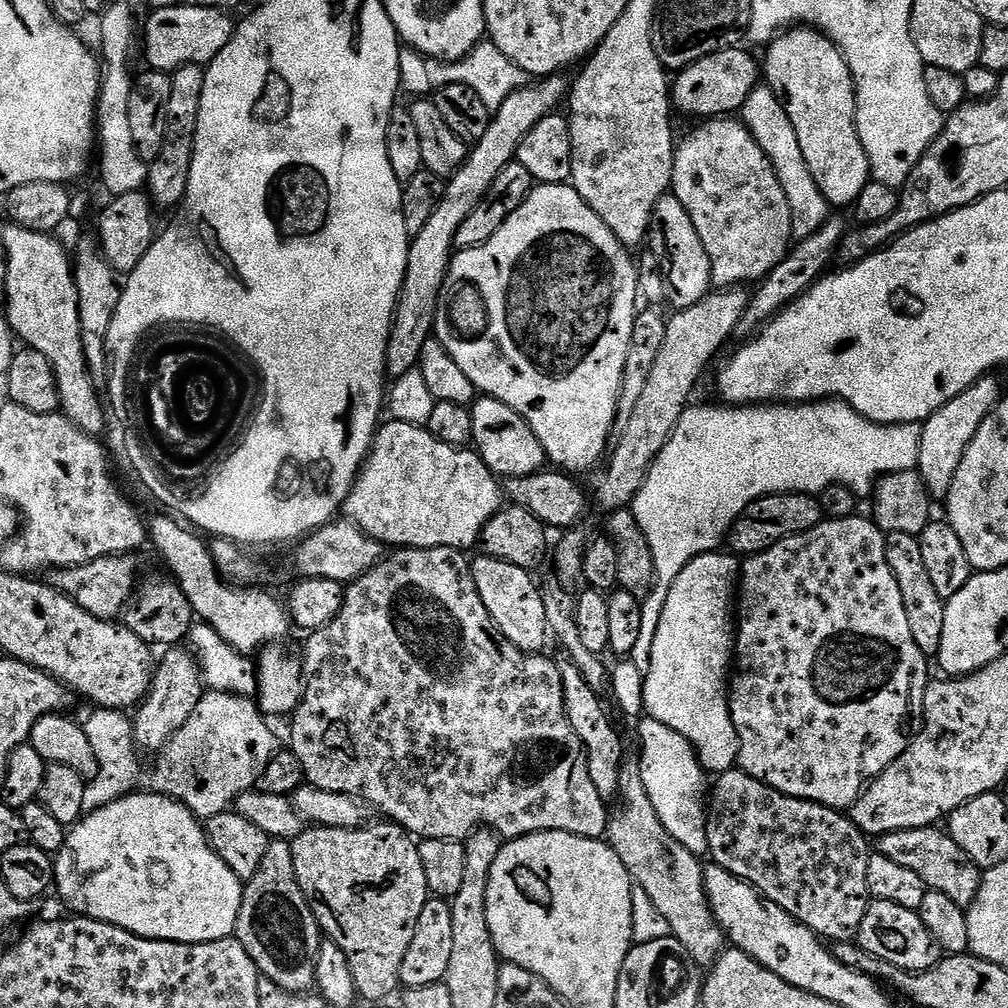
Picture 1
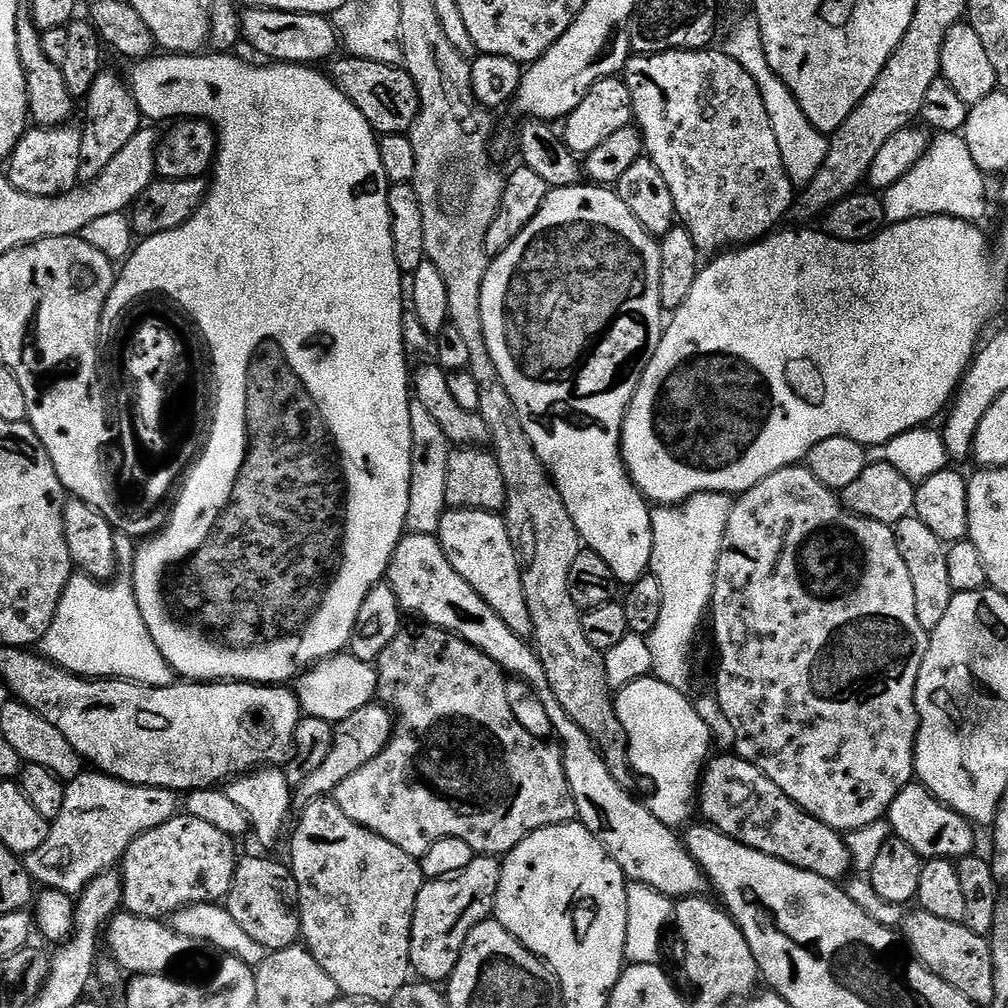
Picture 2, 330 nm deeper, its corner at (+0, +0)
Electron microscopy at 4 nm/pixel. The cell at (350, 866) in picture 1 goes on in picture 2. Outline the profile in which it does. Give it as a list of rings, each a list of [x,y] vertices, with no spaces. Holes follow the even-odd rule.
[[[321,798],[312,800],[310,803],[303,805],[299,811],[300,821],[297,822],[296,829],[292,832],[290,867],[294,878],[298,882],[300,917],[302,918],[300,931],[303,943],[308,951],[314,954],[314,958],[318,958],[318,966],[322,966],[322,970],[326,970],[326,974],[330,974],[330,978],[334,978],[338,990],[345,997],[354,1000],[390,1002],[394,998],[394,994],[398,994],[398,990],[402,990],[402,986],[409,983],[410,980],[412,966],[410,962],[410,930],[414,922],[414,902],[418,902],[418,890],[422,890],[425,882],[419,859],[406,854],[406,850],[398,850],[398,846],[394,846],[394,842],[386,842],[386,838],[382,838],[368,828],[362,827],[358,822],[346,818],[346,814],[342,814],[342,810],[336,805],[335,799]]]

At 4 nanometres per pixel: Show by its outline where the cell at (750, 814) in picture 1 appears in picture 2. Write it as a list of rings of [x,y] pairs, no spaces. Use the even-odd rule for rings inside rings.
[[[741,756],[709,759],[698,789],[698,812],[711,827],[734,838],[734,842],[810,870],[810,874],[840,882],[853,871],[845,837],[802,810],[759,766]]]

